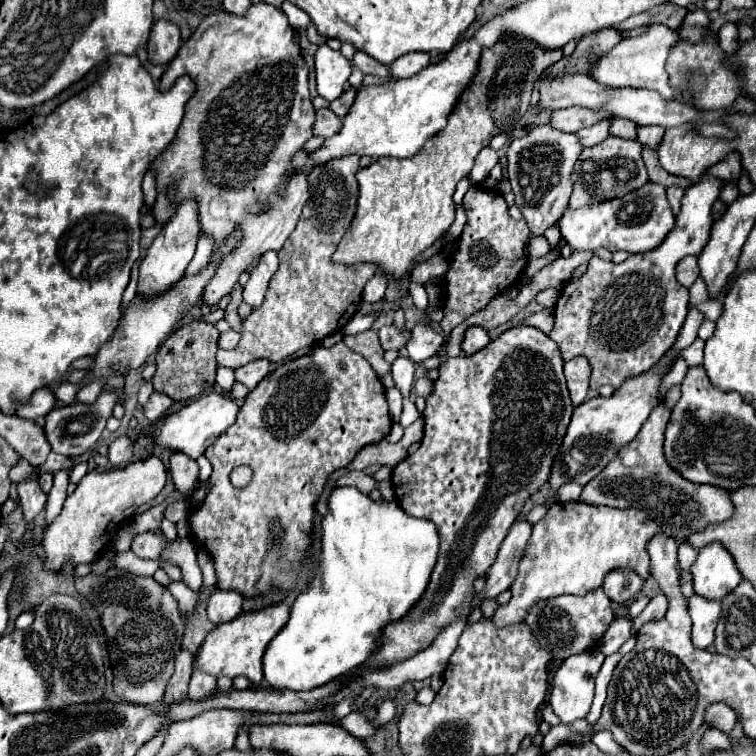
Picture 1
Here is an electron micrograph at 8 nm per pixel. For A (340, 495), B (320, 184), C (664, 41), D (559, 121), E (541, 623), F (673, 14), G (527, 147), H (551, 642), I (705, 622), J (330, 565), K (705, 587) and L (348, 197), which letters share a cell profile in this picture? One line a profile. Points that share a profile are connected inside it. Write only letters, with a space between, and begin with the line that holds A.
A J
B L
C
D
E H
F
G
I
K

